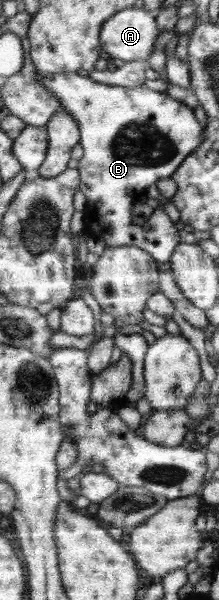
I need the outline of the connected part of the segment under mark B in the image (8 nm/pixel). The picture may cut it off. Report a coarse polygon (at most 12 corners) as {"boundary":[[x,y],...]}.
{"boundary":[[39,79],[80,125],[82,233],[159,271],[181,242],[137,196],[202,144],[194,111],[144,85]]}

